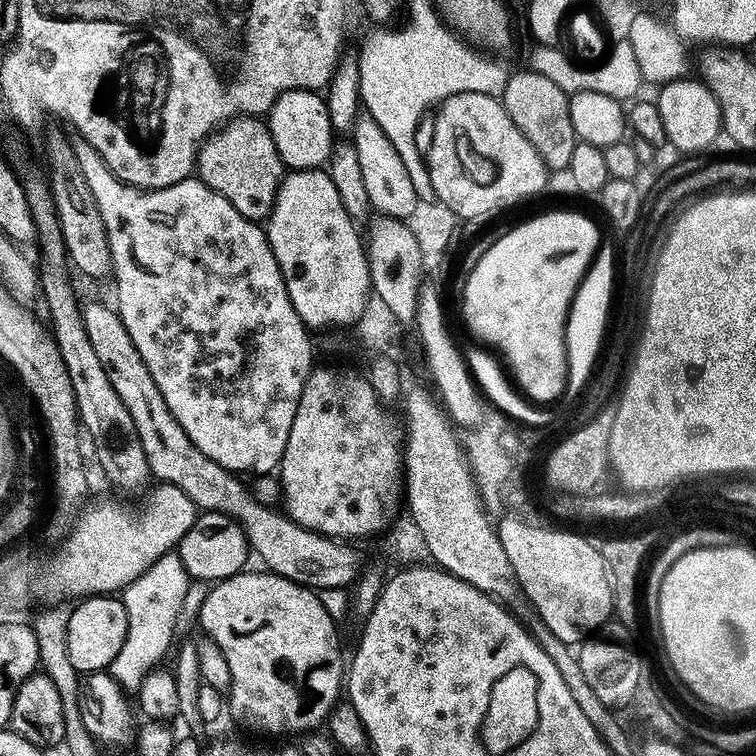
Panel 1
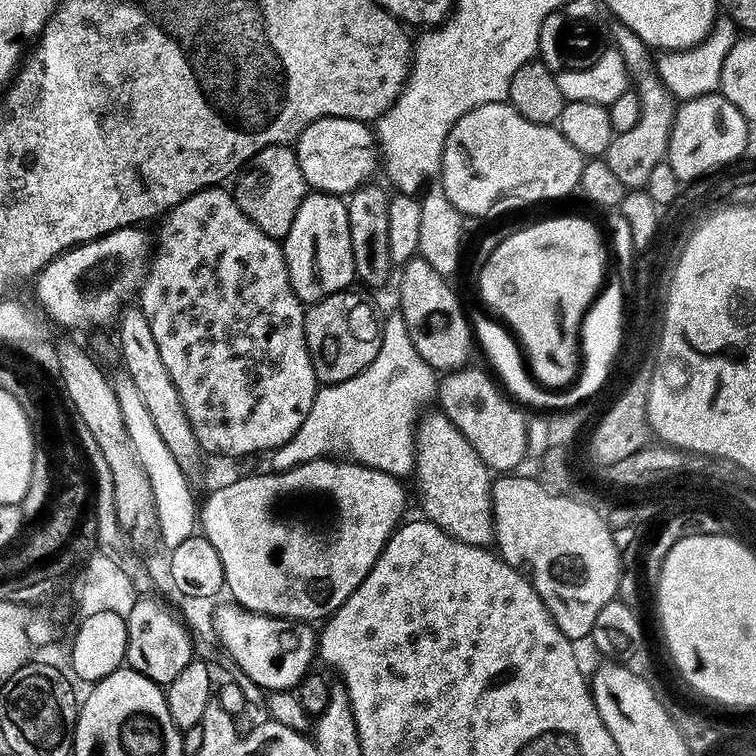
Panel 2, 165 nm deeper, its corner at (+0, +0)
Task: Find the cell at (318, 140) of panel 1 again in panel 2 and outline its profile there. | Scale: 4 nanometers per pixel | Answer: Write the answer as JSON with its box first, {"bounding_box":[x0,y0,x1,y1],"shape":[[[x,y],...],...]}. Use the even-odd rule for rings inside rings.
{"bounding_box":[294,116,378,194],"shape":[[[333,116],[315,120],[310,122],[310,126],[306,126],[306,130],[302,130],[302,134],[294,141],[294,147],[298,166],[302,166],[302,174],[306,178],[309,189],[317,192],[347,194],[373,179],[372,171],[376,168],[376,160],[378,161],[378,141],[373,129],[363,120],[334,118]]]}

